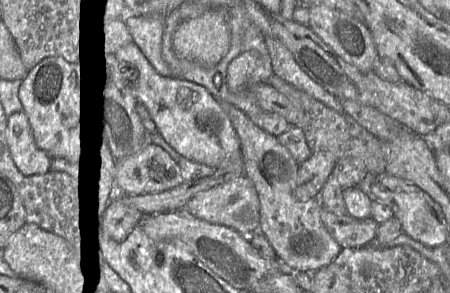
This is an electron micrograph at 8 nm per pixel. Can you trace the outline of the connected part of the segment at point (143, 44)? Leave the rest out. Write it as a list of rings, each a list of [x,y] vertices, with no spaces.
[[[162,16],[130,17],[126,26],[133,43],[140,49],[152,67],[162,76],[172,77],[172,71],[162,57],[164,24]]]

